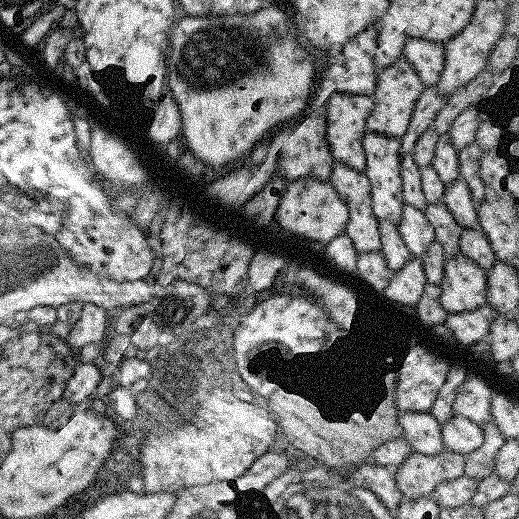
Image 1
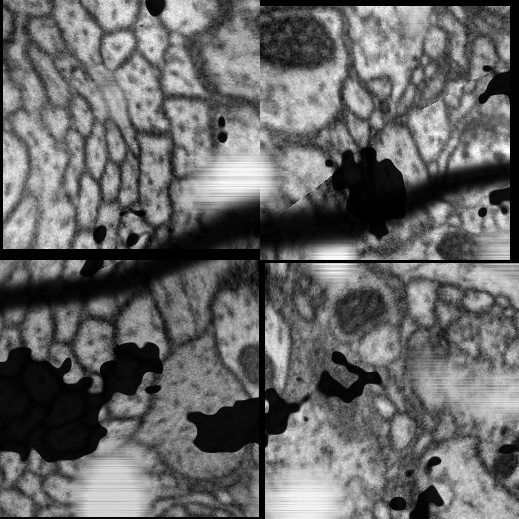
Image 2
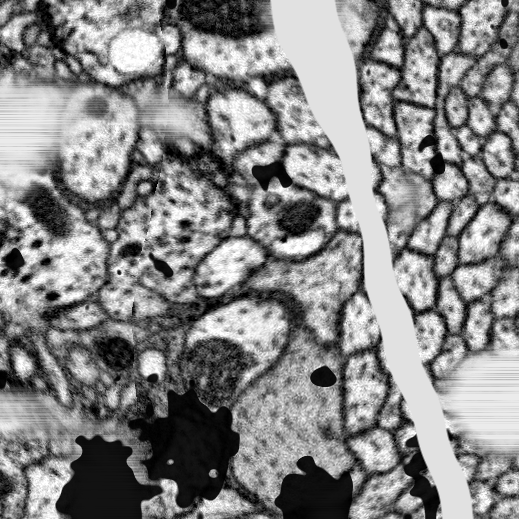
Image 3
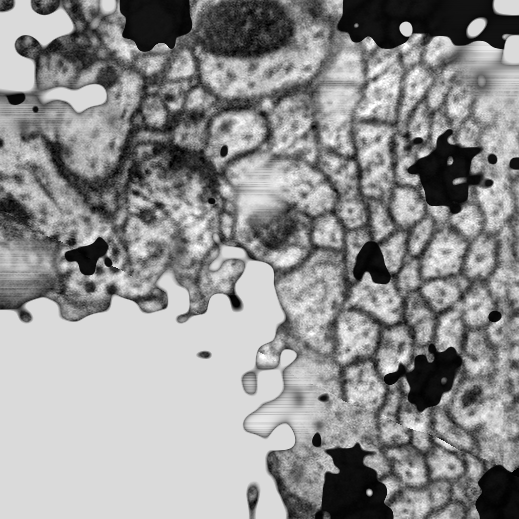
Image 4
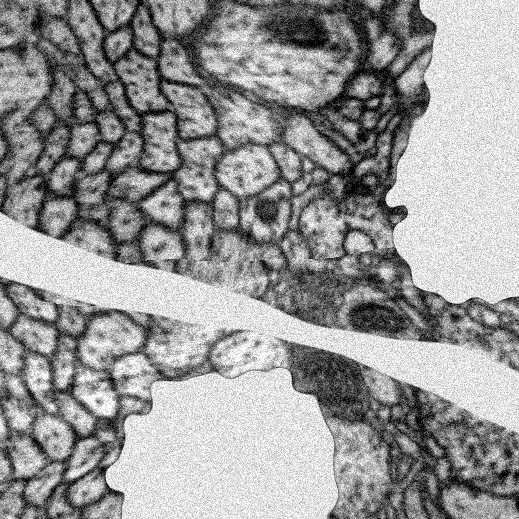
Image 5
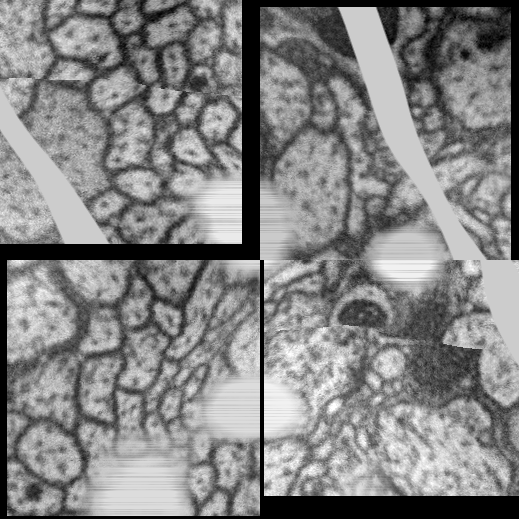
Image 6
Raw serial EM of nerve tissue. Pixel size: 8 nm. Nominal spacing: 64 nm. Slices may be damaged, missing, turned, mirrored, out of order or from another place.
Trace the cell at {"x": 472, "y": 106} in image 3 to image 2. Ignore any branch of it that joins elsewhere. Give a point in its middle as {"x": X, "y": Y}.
{"x": 97, "y": 152}

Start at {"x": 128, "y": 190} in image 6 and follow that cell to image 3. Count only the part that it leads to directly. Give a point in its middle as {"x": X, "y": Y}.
{"x": 376, "y": 448}

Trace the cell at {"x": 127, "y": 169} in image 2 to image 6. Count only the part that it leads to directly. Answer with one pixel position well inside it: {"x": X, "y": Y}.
{"x": 156, "y": 432}

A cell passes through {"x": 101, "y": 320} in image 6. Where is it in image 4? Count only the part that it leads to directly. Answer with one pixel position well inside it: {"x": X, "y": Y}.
{"x": 348, "y": 65}

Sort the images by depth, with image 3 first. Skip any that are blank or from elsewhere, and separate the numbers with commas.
3, 4, 1, 2, 5, 6

